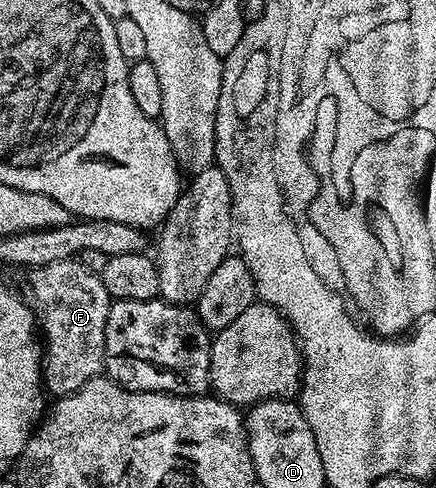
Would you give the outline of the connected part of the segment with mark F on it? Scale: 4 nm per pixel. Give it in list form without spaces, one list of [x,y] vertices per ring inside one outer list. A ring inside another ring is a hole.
[[[76,257],[36,267],[32,274],[31,305],[39,315],[43,335],[43,386],[53,396],[70,394],[105,369],[105,329],[111,299],[101,275],[87,272]]]

